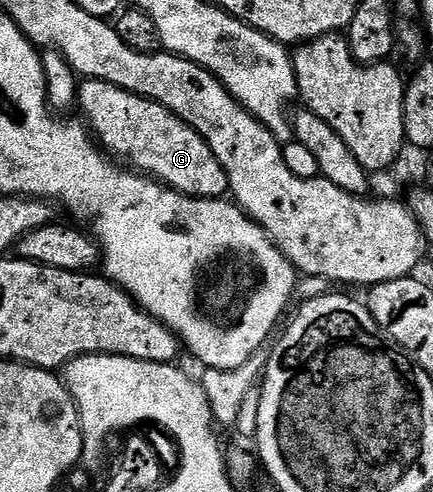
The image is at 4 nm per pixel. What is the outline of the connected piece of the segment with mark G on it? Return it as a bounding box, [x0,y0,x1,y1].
[76,79,228,200]

